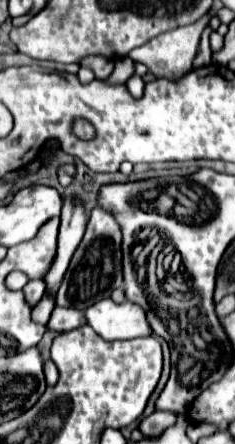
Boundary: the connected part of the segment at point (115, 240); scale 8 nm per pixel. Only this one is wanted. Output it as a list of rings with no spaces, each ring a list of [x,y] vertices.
[[[95,206],[91,210],[91,220],[87,222],[85,236],[75,250],[71,264],[65,272],[63,284],[57,292],[57,306],[69,306],[85,310],[97,300],[109,298],[115,288],[123,286],[123,272],[121,272],[121,228],[117,228],[113,216],[103,208]]]

